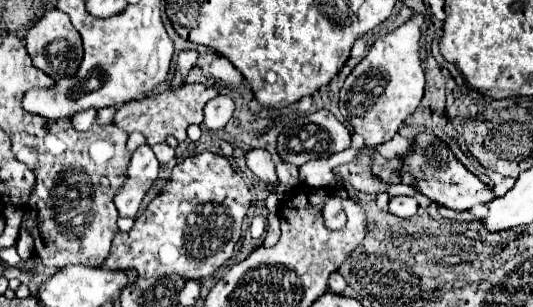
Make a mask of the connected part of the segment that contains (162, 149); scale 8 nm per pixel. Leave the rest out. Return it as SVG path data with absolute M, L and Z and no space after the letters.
M156 144L156 146L152 146L152 150L154 150L156 158L160 160L160 164L166 164L174 158L174 148L170 148L168 144Z

